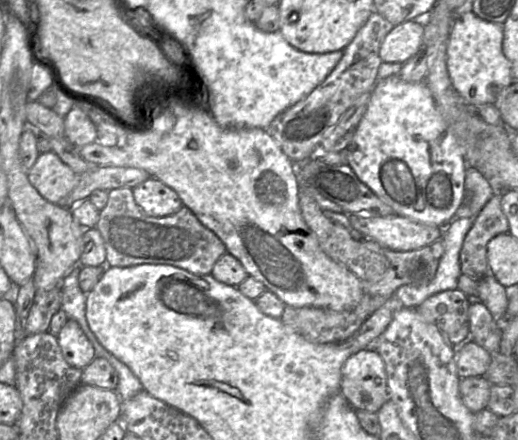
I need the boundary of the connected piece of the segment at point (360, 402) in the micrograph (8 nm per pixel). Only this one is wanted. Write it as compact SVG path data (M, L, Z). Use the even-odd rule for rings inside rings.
M364 348L346 360L340 392L354 410L379 411L388 400L387 375L384 361L375 350Z

